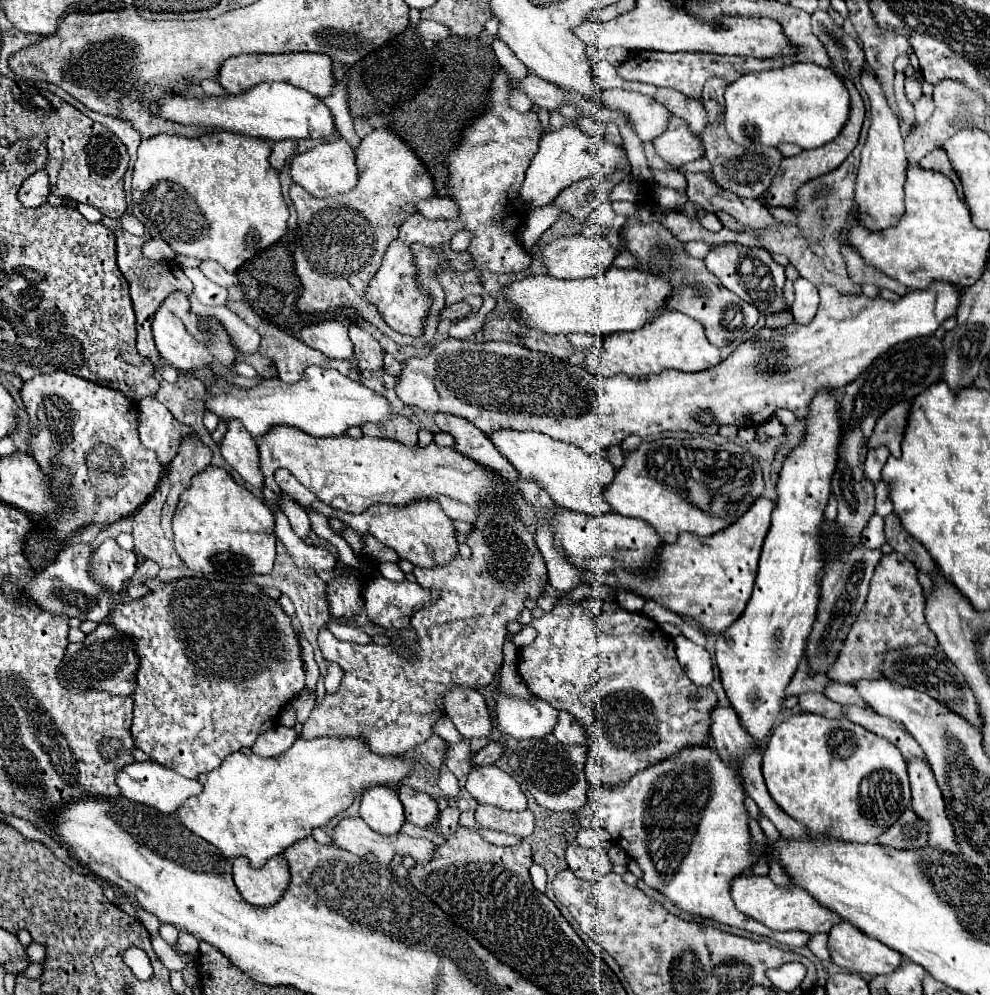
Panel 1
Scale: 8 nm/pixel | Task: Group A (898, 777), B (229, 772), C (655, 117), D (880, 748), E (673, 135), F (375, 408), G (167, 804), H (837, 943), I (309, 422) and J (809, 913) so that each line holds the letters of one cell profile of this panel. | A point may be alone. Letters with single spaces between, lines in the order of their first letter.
A D
B
C
E
F I
G
H
J

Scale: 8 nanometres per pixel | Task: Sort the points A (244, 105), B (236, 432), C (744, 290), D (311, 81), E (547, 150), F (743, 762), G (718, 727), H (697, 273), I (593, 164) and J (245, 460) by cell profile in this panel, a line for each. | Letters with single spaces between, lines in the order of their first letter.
A
B J
C
D
E I
F G
H

